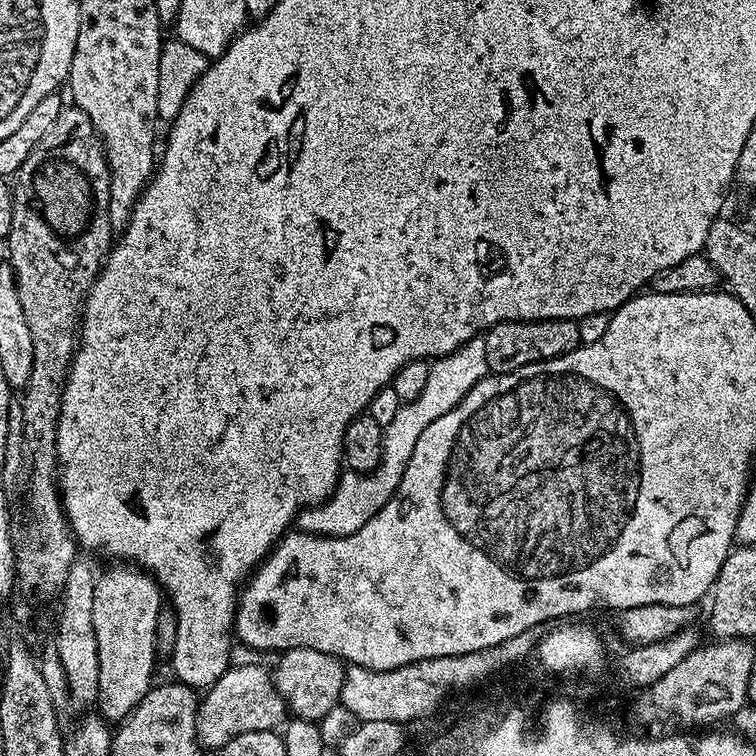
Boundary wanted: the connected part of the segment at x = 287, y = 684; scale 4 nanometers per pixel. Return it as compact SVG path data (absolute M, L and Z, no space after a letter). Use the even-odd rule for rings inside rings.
M290 648L281 656L284 657L274 667L274 679L276 689L287 705L287 711L293 717L319 722L323 716L330 714L335 704L340 703L345 665L339 656L309 648Z

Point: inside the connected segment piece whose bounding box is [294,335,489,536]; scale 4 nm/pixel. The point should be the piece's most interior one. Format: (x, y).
(358, 496)

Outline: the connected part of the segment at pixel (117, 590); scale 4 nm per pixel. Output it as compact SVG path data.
M116 562L96 577L94 586L94 634L98 638L99 715L109 722L127 718L153 687L152 667L158 664L155 627L162 607L162 589L142 568Z

